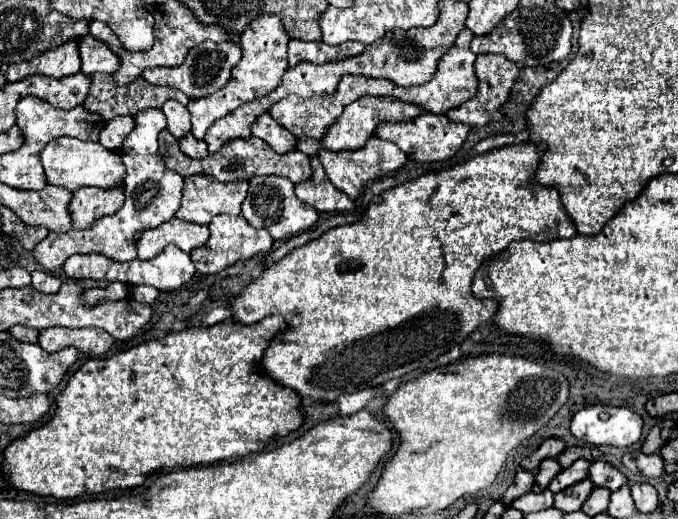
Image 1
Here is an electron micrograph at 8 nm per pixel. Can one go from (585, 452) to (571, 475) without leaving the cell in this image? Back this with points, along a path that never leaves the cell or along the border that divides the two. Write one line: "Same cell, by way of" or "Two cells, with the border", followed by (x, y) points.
Two cells, with the border (562, 468), (570, 467), (575, 461), (578, 461), (582, 458), (591, 460)

